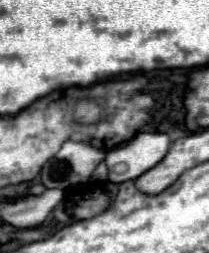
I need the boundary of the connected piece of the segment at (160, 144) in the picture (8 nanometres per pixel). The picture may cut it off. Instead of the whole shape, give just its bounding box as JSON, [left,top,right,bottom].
[106,133,170,183]

